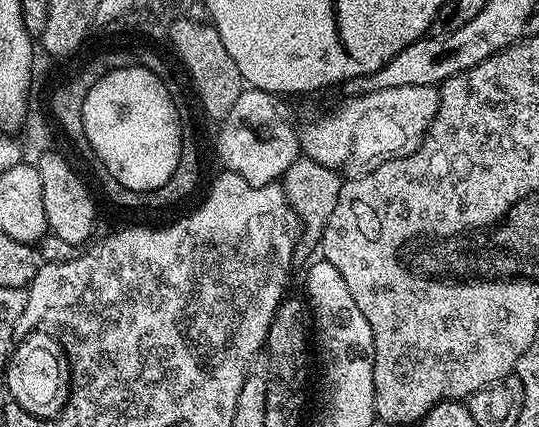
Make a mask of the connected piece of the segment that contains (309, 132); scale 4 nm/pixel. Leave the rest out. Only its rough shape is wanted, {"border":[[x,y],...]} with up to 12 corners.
{"border":[[434,86],[350,95],[300,129],[346,177],[410,156],[441,105]]}

